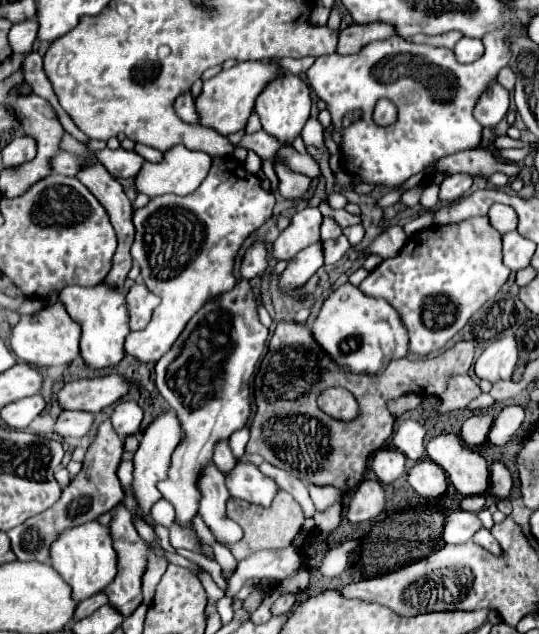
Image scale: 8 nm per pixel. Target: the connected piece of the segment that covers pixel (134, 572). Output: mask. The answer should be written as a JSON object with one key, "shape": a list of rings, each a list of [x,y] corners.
{"shape":[[[120,502],[112,510],[112,519],[109,524],[110,536],[114,538],[114,550],[118,552],[118,576],[114,578],[114,584],[106,588],[106,596],[108,596],[110,606],[114,606],[124,618],[130,616],[142,602],[142,574],[146,568],[146,556],[148,556],[148,546],[138,536],[132,523],[132,515],[123,502]]]}

